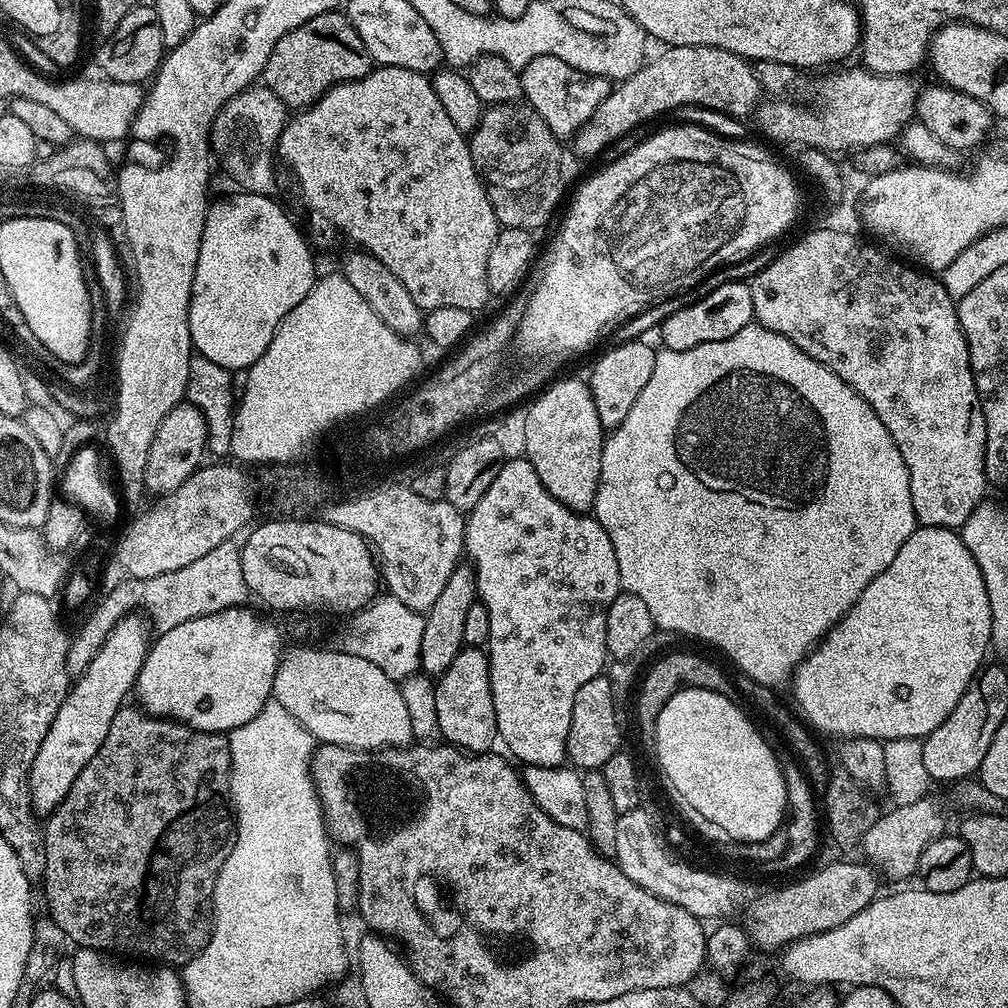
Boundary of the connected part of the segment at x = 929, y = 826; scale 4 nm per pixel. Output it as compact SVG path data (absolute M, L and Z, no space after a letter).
M925 798L920 801L911 802L910 805L900 807L890 807L888 813L877 815L874 826L866 830L862 841L862 849L869 861L885 877L889 876L892 880L904 880L916 876L916 867L922 858L922 850L930 846L939 836L945 835L944 812L932 801L932 798Z

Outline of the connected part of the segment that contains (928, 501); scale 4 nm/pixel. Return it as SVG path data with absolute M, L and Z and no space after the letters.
M819 226L808 232L797 244L792 244L777 260L772 260L753 280L750 280L752 297L754 298L754 320L766 330L782 334L798 350L810 354L822 366L829 368L842 382L850 385L860 397L878 414L882 426L890 430L898 450L902 454L902 462L906 462L910 474L910 498L914 502L914 514L917 521L926 528L951 528L959 530L964 527L966 518L985 499L986 477L984 474L984 443L986 442L986 422L984 411L980 405L980 395L976 393L976 383L972 377L972 363L968 361L968 340L960 329L957 301L939 284L935 275L905 262L903 259L891 260L887 251L879 252L875 243L867 244L859 235L838 233L825 226Z

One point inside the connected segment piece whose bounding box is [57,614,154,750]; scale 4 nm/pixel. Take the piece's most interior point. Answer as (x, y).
(98, 693)

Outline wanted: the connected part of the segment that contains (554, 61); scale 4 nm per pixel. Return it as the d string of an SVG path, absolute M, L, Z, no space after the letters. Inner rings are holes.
M539 56L519 69L520 85L524 91L523 99L528 107L533 108L550 126L557 138L575 137L580 127L602 106L604 100L612 93L613 81L602 76L592 76L581 72L574 66L567 65L560 58Z

